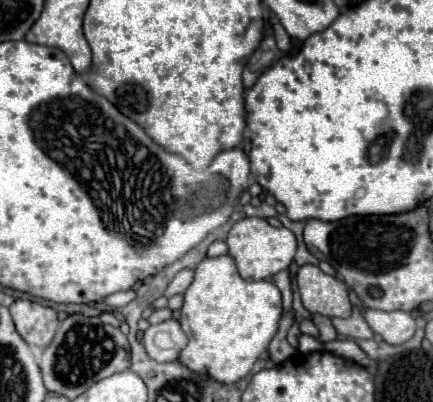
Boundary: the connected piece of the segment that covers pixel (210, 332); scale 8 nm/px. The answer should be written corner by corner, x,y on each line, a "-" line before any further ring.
228,254
204,258
194,270
194,280
184,292
184,306
180,308
180,326
184,334
188,334
188,344
180,352
178,362
198,374
208,374
224,386
234,384
242,380
260,354
266,352
280,318
282,296
270,280
242,280

